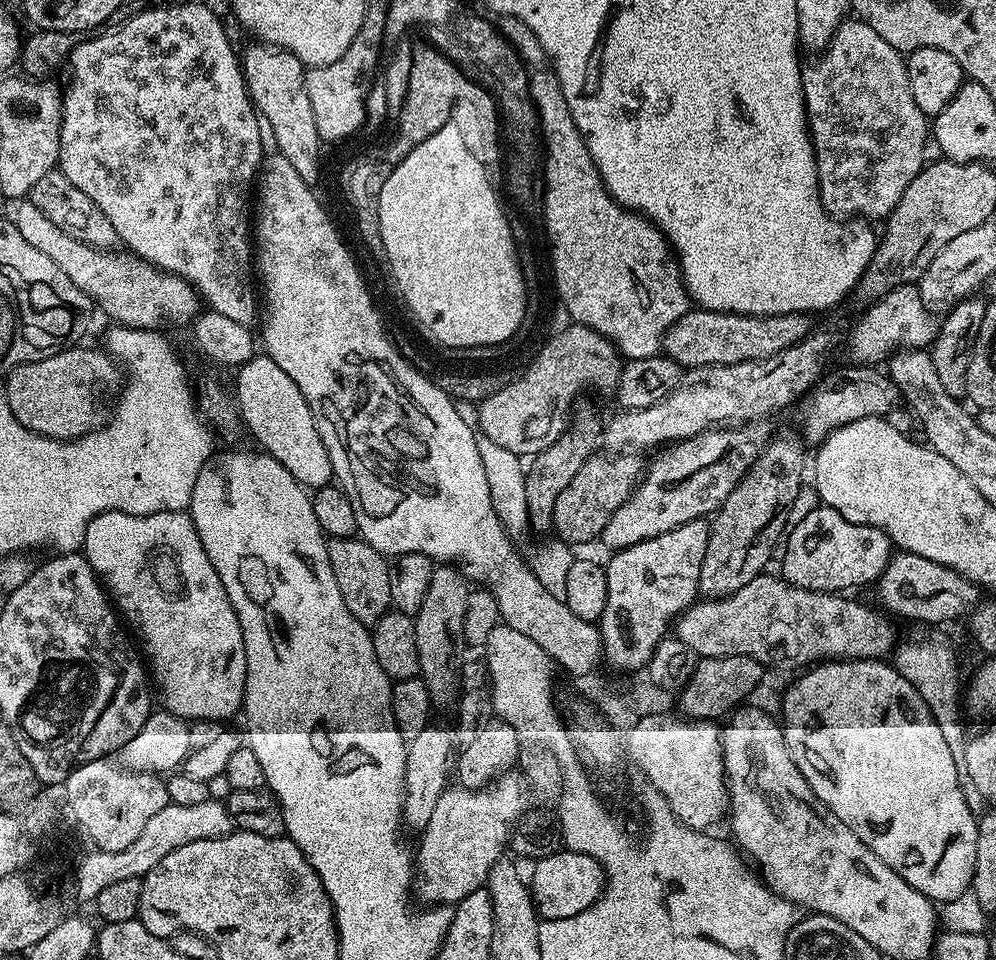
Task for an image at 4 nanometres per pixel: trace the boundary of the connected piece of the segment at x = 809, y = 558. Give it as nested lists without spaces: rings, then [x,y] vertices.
[[[823,506],[810,510],[806,518],[795,521],[787,529],[782,552],[783,548],[779,571],[792,587],[837,594],[848,590],[844,588],[879,581],[894,555],[892,539],[881,528],[855,524],[842,518],[838,510]]]

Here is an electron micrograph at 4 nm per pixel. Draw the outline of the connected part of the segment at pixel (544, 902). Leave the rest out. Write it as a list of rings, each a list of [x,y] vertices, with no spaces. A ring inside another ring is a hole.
[[[553,850],[549,856],[541,856],[535,861],[530,876],[532,900],[537,913],[545,920],[570,918],[575,912],[586,910],[604,891],[604,871],[594,858],[581,852]]]

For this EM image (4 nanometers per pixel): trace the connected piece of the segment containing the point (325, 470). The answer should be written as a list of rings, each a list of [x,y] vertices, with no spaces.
[[[266,354],[253,355],[245,364],[241,364],[236,376],[236,396],[234,403],[243,427],[257,440],[259,447],[273,456],[294,478],[305,488],[315,490],[323,488],[333,479],[330,454],[326,454],[326,446],[322,446],[322,438],[318,434],[318,426],[314,426],[314,414],[310,414],[310,406],[306,398],[302,398],[302,390]]]

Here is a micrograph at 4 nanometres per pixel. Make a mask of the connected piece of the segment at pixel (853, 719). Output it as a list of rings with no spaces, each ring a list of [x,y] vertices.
[[[830,660],[813,664],[797,676],[800,677],[784,692],[782,727],[790,758],[794,758],[794,766],[802,770],[802,778],[806,778],[810,790],[814,790],[816,797],[831,810],[838,822],[846,822],[846,826],[850,826],[850,830],[854,830],[854,834],[858,834],[865,846],[874,854],[878,854],[878,858],[882,858],[882,862],[886,862],[890,870],[897,872],[906,882],[910,882],[910,886],[914,886],[914,890],[918,890],[929,900],[953,900],[969,891],[972,887],[974,854],[978,842],[978,816],[970,810],[970,806],[966,806],[966,798],[962,798],[962,786],[958,786],[958,773],[954,771],[954,757],[946,747],[942,729],[939,728],[938,722],[934,722],[918,690],[914,690],[914,686],[910,686],[910,682],[906,682],[906,678],[898,674],[895,666],[884,660]]]

